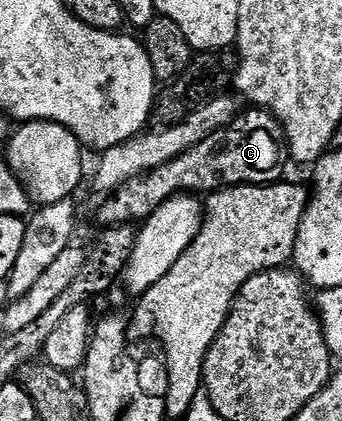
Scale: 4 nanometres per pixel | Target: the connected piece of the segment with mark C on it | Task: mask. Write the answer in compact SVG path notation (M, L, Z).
M244 110L228 127L205 137L205 141L193 149L110 192L99 207L99 219L104 228L135 225L147 220L161 204L175 195L199 191L210 193L240 185L262 185L274 176L271 174L278 169L283 155L285 159L283 126L275 116L270 111Z

